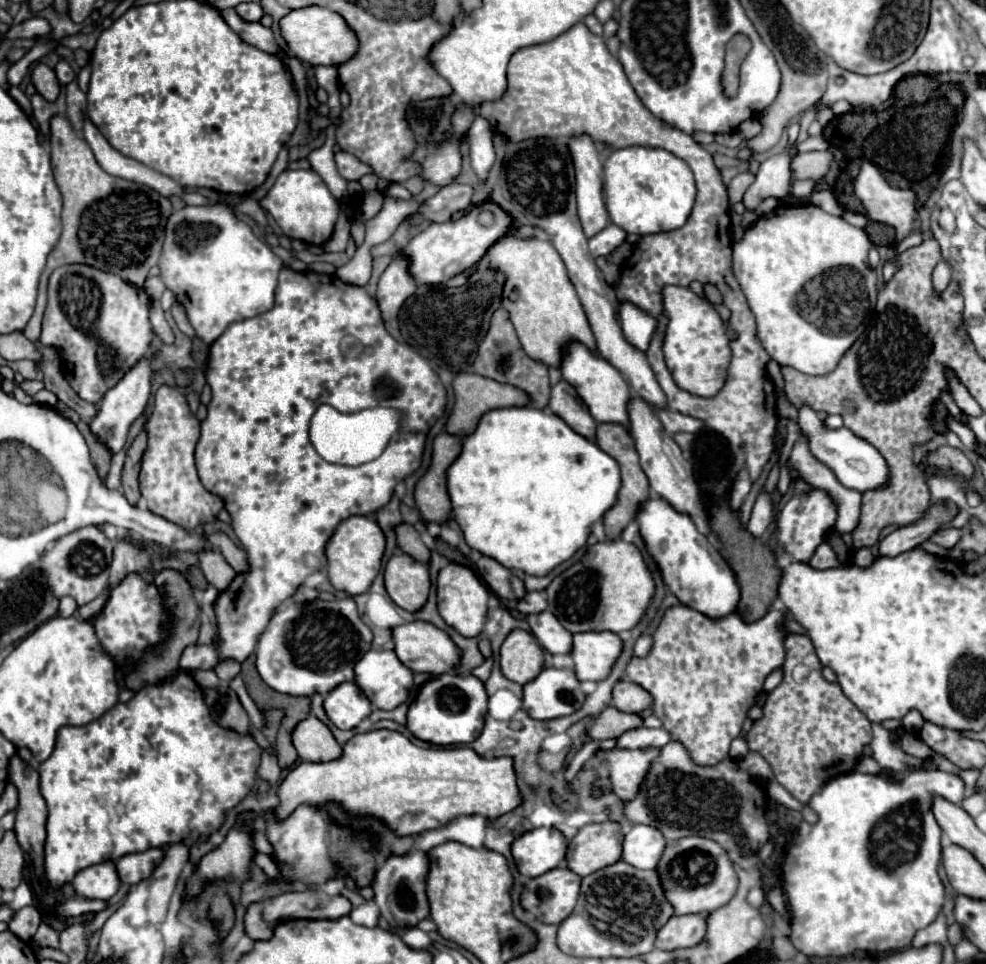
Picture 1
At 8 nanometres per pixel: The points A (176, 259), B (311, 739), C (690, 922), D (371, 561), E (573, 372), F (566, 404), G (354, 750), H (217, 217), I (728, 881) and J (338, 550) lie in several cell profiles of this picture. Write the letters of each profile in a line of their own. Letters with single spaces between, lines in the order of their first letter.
A H
B
C
D J
E
F
G
I

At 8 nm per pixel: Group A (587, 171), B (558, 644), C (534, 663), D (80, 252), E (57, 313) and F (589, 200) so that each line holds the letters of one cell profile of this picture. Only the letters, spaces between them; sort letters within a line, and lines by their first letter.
A F
B
C
D
E

